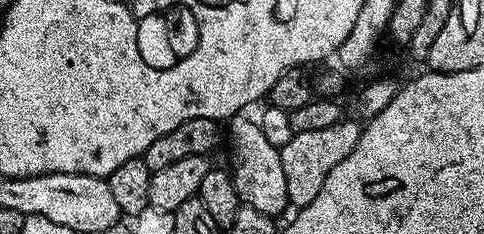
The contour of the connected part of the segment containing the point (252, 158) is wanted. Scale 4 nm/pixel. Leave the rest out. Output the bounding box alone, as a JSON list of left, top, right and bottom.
[224,112,289,217]

